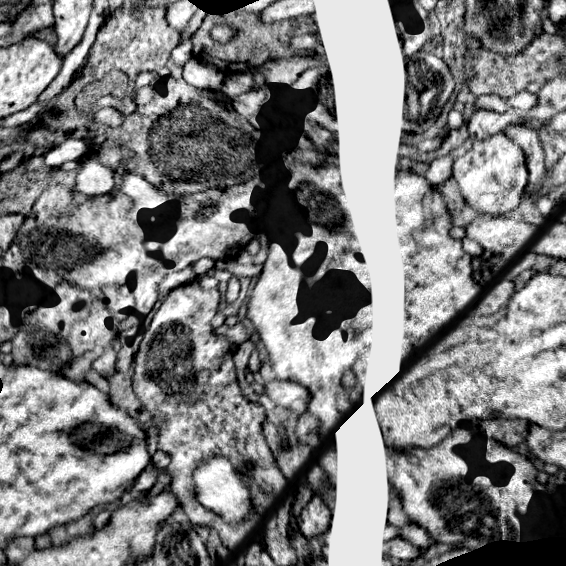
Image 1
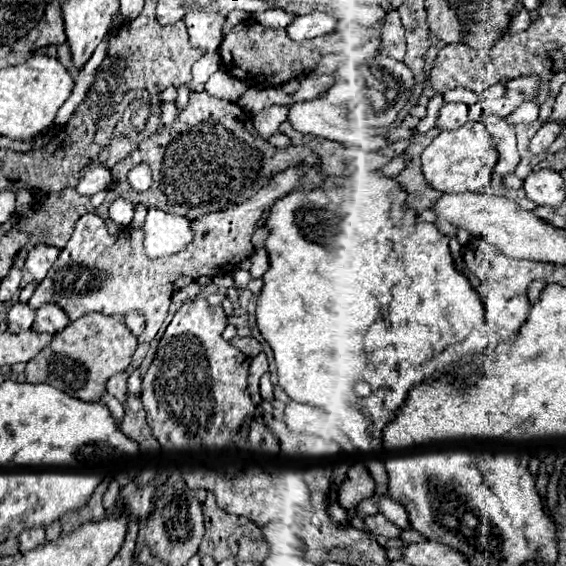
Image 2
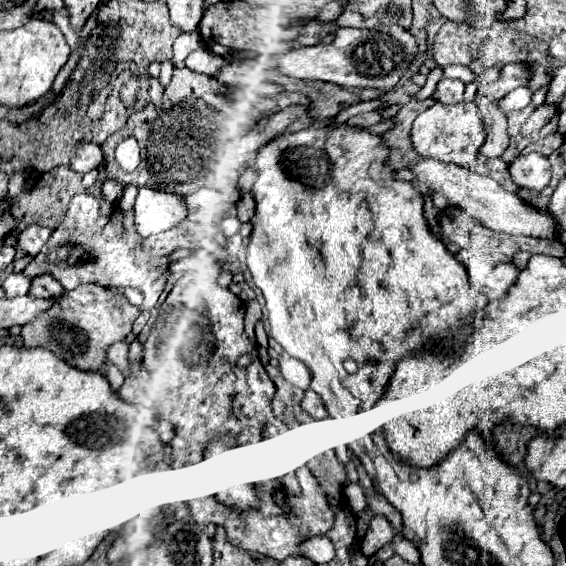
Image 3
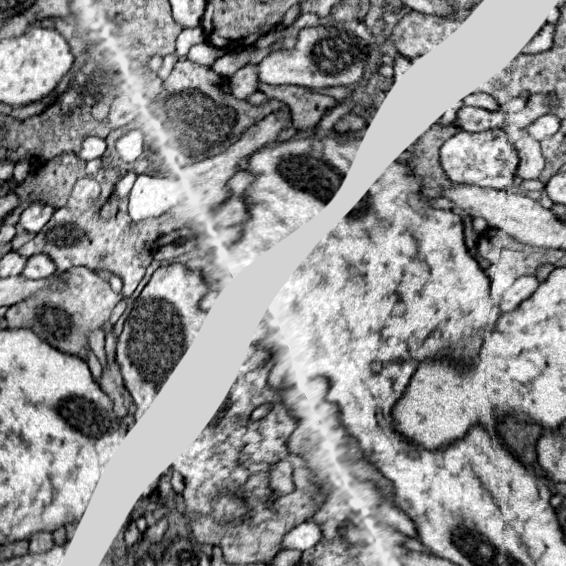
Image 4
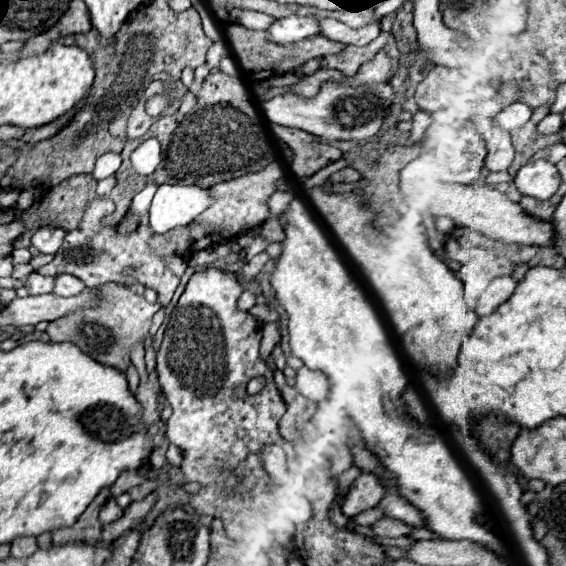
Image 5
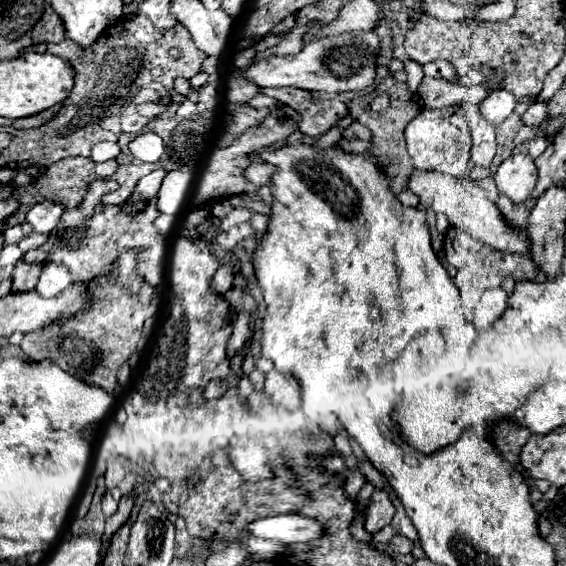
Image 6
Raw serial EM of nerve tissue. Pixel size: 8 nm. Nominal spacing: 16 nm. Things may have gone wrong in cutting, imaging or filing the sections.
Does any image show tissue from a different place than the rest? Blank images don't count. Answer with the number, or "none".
none

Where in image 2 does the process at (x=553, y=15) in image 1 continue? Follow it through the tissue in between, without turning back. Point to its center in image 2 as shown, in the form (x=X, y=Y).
(x=530, y=0)

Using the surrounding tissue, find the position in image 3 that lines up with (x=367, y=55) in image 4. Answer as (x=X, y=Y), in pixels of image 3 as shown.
(x=407, y=63)

